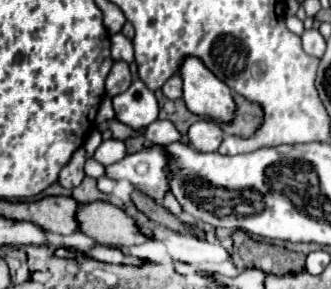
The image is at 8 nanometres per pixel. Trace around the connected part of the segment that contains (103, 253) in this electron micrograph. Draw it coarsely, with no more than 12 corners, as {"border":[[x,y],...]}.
{"border":[[98,245],[88,257],[106,263],[140,263],[110,245]]}

